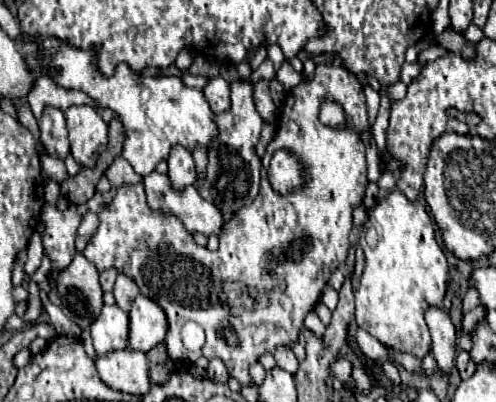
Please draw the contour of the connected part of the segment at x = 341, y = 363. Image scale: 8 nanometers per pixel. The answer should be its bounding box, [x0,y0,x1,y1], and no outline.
[331,358,351,384]

